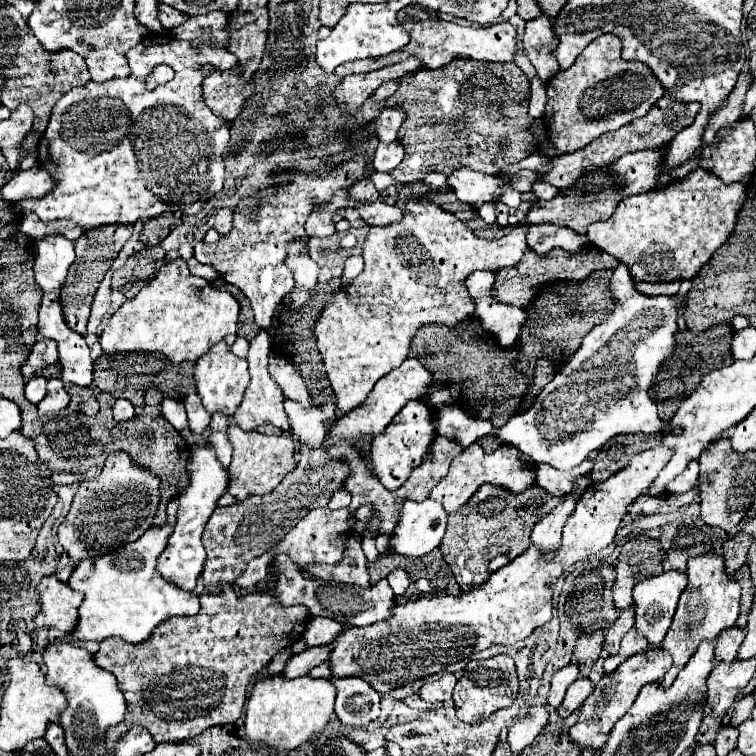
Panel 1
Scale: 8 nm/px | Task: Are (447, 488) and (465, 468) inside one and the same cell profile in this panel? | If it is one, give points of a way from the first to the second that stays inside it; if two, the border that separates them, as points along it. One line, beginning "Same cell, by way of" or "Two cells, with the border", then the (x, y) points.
Same cell, by way of (459, 479)

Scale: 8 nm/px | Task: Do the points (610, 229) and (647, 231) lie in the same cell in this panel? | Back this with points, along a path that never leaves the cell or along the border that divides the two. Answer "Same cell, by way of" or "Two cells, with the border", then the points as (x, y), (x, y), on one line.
Same cell, by way of (627, 235)

